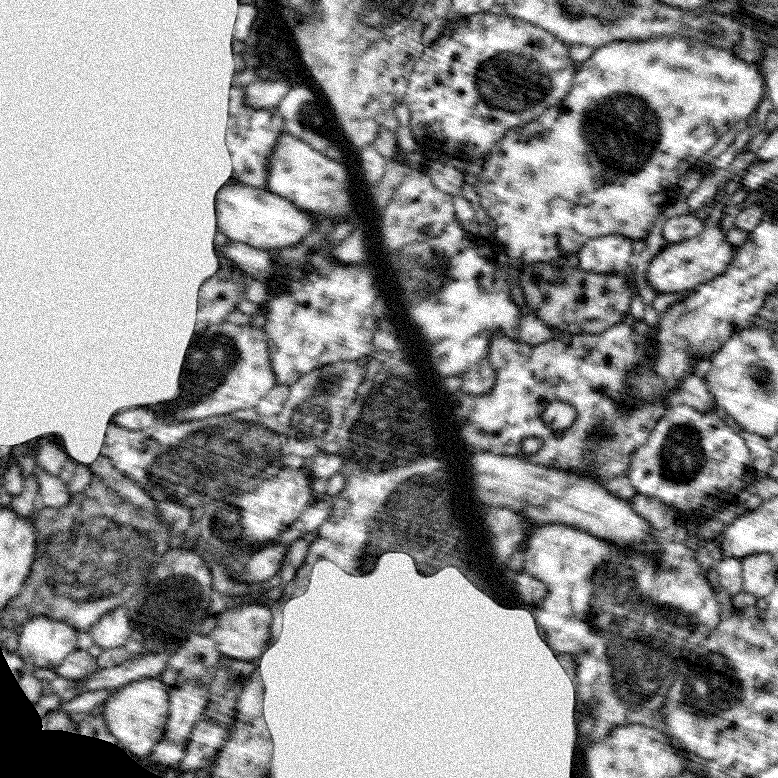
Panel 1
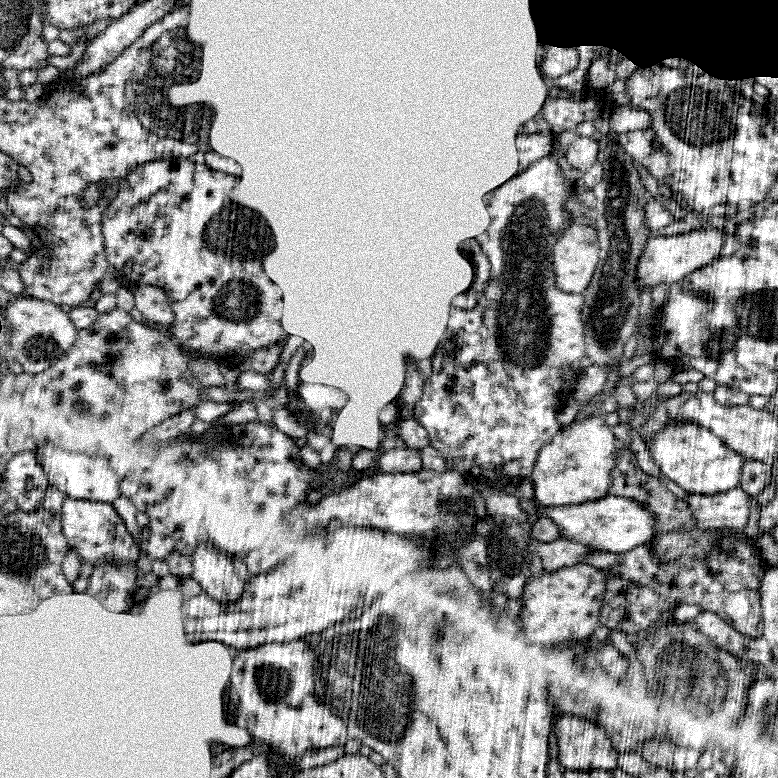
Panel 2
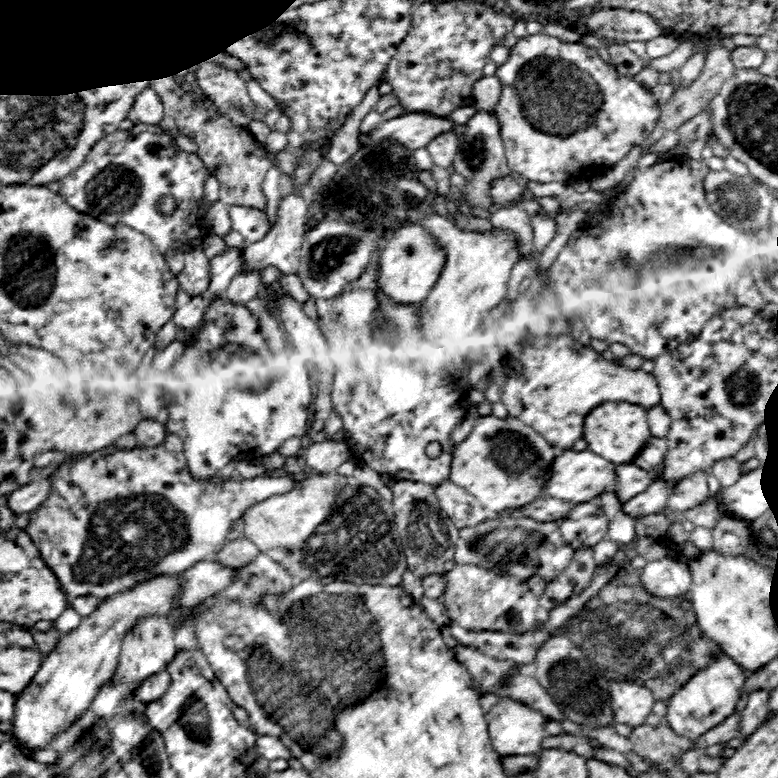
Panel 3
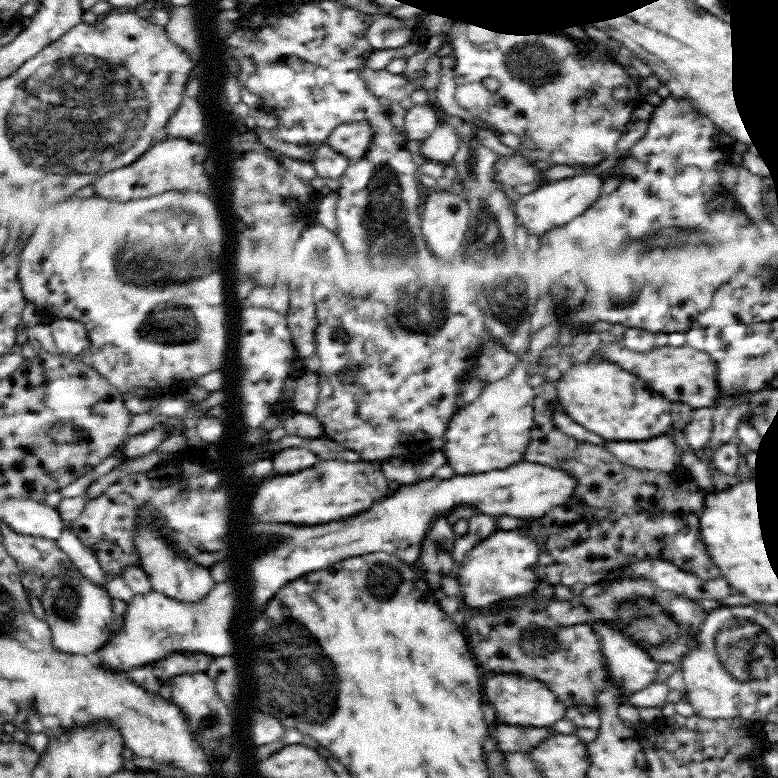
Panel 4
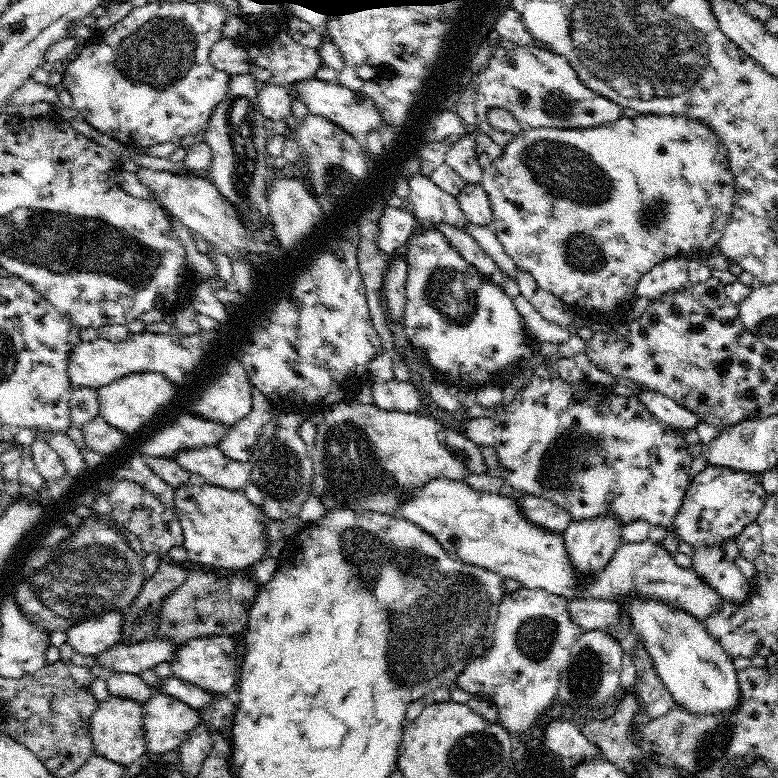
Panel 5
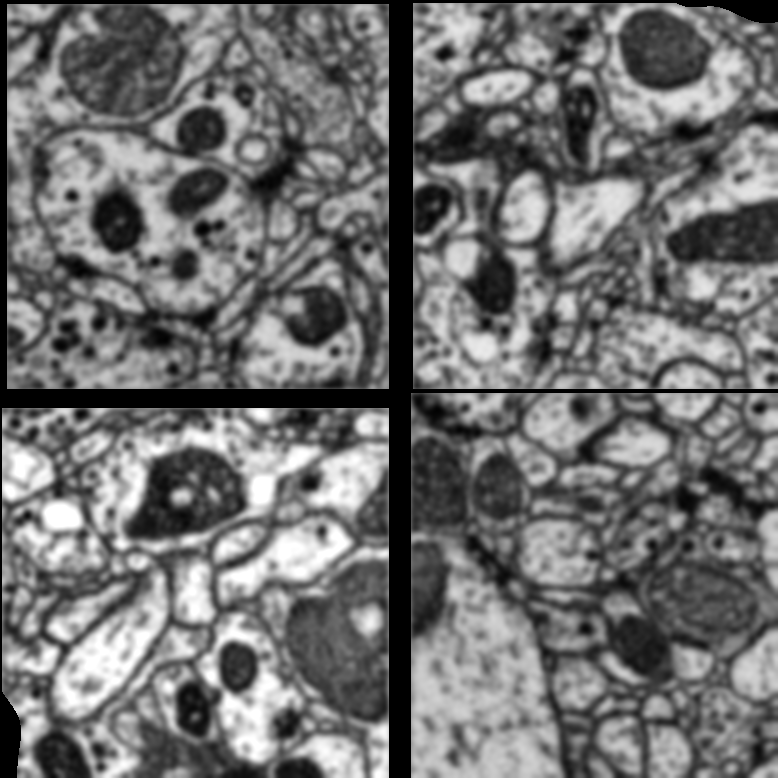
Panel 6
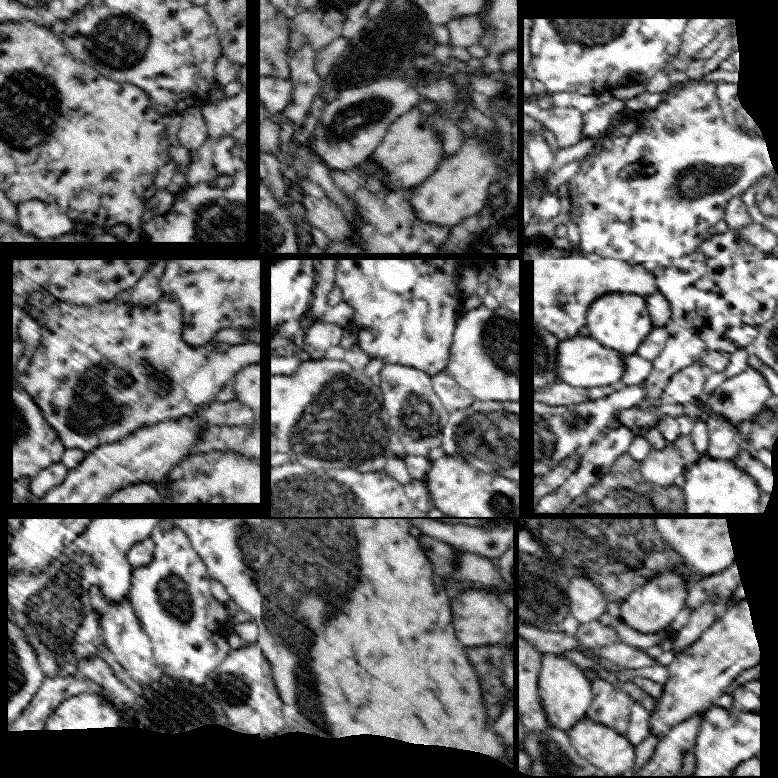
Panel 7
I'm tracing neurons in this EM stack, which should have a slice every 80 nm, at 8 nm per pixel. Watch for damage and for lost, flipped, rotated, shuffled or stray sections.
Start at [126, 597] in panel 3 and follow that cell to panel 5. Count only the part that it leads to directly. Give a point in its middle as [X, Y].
[702, 680]

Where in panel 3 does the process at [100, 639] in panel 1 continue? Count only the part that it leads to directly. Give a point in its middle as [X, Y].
[631, 704]

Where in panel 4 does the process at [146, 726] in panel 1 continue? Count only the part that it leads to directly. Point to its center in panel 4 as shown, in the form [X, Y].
[619, 769]

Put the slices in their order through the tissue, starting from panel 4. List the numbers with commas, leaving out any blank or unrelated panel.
4, 2, 5, 6, 3, 7, 1

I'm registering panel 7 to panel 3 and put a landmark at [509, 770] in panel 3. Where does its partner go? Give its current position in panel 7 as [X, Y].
[468, 659]

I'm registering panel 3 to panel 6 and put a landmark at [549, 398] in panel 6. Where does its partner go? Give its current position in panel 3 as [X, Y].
[473, 441]

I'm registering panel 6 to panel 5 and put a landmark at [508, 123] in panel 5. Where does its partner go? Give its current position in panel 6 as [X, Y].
[244, 151]

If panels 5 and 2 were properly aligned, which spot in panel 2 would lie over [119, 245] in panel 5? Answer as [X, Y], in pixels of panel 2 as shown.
[733, 312]

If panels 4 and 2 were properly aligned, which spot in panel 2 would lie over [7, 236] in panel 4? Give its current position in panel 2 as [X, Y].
[98, 194]

